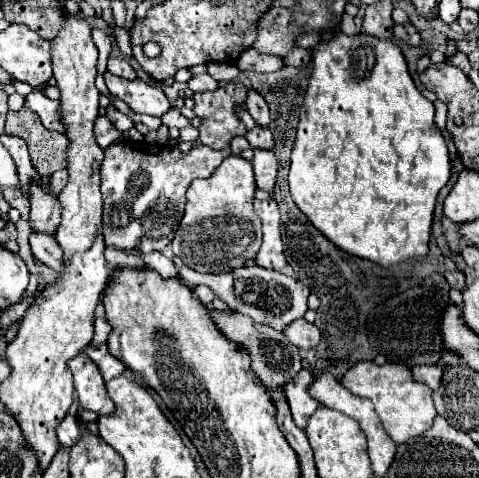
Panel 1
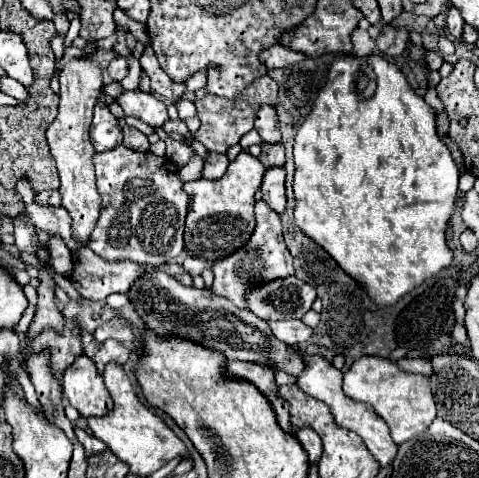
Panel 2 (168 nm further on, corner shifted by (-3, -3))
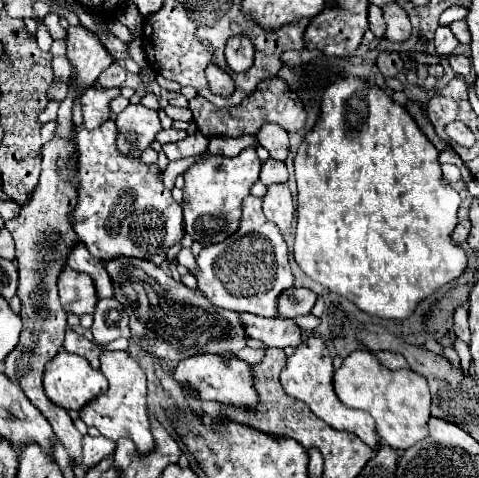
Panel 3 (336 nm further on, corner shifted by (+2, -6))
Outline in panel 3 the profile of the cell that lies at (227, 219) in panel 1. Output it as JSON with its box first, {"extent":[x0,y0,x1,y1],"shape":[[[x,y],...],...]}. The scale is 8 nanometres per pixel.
{"extent":[183,147,261,247],"shape":[[[253,147],[243,149],[237,157],[211,157],[203,155],[199,163],[187,169],[183,185],[183,215],[185,215],[185,233],[203,247],[221,243],[229,235],[239,231],[243,199],[249,195],[249,189],[259,181],[261,161]]]}

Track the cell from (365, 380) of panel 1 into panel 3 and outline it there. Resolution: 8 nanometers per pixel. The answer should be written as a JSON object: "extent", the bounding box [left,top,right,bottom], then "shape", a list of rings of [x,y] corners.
{"extent":[333,351,431,449],"shape":[[[353,351],[335,371],[333,385],[337,397],[345,407],[367,411],[375,419],[377,433],[385,445],[393,449],[405,449],[425,439],[427,421],[431,417],[431,393],[423,375],[417,375],[411,369],[391,371],[381,365],[371,351]]]}

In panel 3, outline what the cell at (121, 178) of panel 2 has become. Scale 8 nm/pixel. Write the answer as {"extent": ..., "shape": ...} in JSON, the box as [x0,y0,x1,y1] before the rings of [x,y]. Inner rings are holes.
{"extent":[69,119,183,265],"shape":[[[109,119],[95,131],[77,131],[77,149],[79,149],[79,173],[81,173],[81,187],[79,187],[79,201],[75,209],[69,213],[71,225],[77,231],[79,239],[87,245],[89,253],[99,261],[111,261],[117,257],[137,257],[147,259],[155,265],[167,261],[167,251],[173,245],[179,245],[183,239],[183,211],[181,205],[171,197],[169,189],[165,189],[161,181],[161,171],[157,165],[145,165],[137,159],[129,159],[119,153],[117,145],[117,127]],[[165,221],[173,223],[171,231],[165,235]]]}

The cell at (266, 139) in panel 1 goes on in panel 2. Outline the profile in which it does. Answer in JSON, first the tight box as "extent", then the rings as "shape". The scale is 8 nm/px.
{"extent":[260,144,286,168],"shape":[[[262,144],[260,162],[264,164],[264,168],[284,166],[284,164],[286,164],[286,152],[284,152],[284,146],[282,146],[282,144]]]}

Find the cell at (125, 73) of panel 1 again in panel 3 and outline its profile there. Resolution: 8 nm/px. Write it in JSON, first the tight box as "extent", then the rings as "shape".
{"extent":[97,61,127,89],"shape":[[[115,61],[113,65],[109,65],[109,67],[99,75],[97,81],[99,81],[103,87],[107,87],[107,89],[111,89],[111,87],[121,87],[121,83],[125,81],[125,75],[127,75],[125,67]]]}

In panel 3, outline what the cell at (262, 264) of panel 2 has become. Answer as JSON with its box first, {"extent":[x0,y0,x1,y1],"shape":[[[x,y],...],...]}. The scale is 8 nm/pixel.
{"extent":[197,195,293,317],"shape":[[[249,195],[243,203],[243,217],[237,235],[217,243],[215,247],[205,247],[197,257],[199,267],[199,289],[207,299],[223,309],[237,313],[253,313],[259,317],[275,315],[277,295],[293,287],[293,273],[289,269],[287,245],[279,227],[269,223],[261,211],[261,199]]]}

